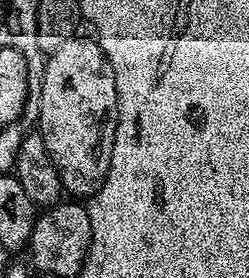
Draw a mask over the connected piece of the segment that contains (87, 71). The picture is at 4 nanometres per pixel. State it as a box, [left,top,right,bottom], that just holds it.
[35,34,117,198]

